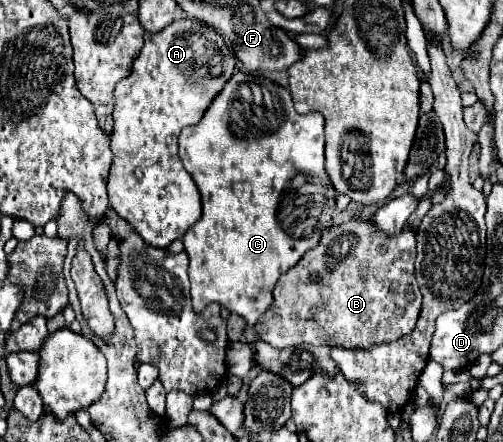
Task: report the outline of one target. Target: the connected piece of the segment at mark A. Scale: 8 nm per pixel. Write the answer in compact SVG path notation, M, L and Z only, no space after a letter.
M179 19L155 35L145 35L145 45L133 61L131 75L119 81L113 89L115 129L111 135L113 165L107 181L109 203L117 215L121 215L153 247L169 247L201 217L201 195L195 181L181 165L177 155L177 137L183 127L201 121L215 95L219 95L231 79L233 69L235 55L215 29L195 19Z

